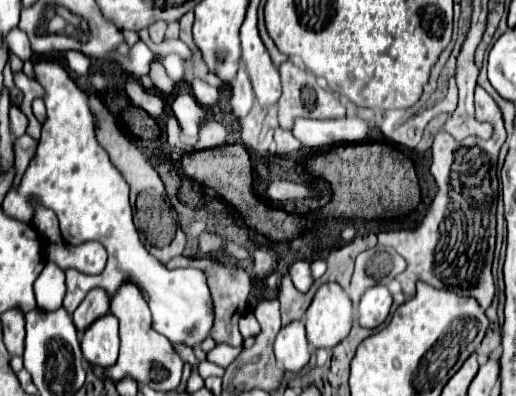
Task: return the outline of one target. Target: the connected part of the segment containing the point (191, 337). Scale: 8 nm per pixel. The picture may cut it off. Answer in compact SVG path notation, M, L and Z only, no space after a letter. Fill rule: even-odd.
M53 60L38 61L38 63L34 63L34 79L44 87L42 99L46 103L46 119L42 123L36 155L24 173L26 179L32 179L32 183L24 183L24 187L20 187L18 191L40 197L40 203L58 215L62 239L100 241L108 251L108 265L106 265L104 273L100 273L100 275L86 275L75 269L65 271L67 292L63 301L64 309L68 313L74 313L74 309L82 303L82 299L88 295L88 291L96 289L96 287L104 289L108 293L108 297L112 299L120 285L132 281L142 291L142 295L152 311L154 331L158 331L166 339L170 339L172 345L178 345L178 343L184 343L188 347L200 345L210 335L210 329L214 323L214 305L210 301L206 275L200 269L168 269L144 249L144 245L140 241L140 233L132 221L132 207L128 201L130 189L128 189L124 177L110 163L108 153L98 145L98 141L94 137L94 117L88 107L88 97L68 77L64 67Z

